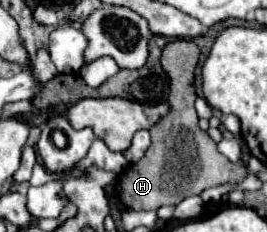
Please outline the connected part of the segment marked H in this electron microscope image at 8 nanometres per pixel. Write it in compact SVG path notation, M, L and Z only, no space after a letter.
M190 40L168 42L162 50L162 68L170 78L168 102L172 110L150 128L152 144L144 158L136 164L130 164L118 180L118 196L126 208L156 210L158 206L176 206L186 196L200 194L202 190L220 184L238 184L248 174L244 166L234 164L226 156L222 156L216 142L198 126L194 108L194 70L198 64L198 56L200 48Z

